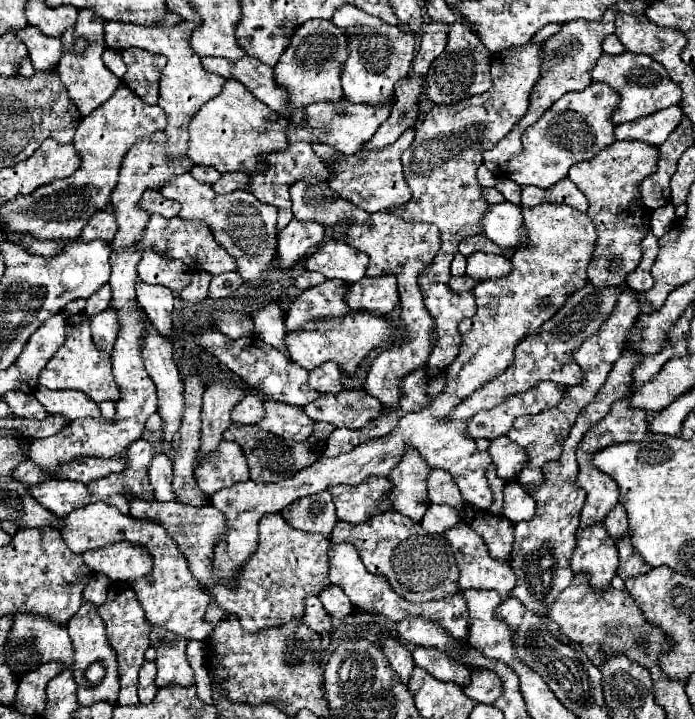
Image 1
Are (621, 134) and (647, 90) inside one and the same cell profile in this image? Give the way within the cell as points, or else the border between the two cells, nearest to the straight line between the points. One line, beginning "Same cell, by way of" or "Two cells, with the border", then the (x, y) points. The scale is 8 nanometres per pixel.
Two cells, with the border (617, 125), (630, 123), (632, 120), (642, 119), (643, 117), (654, 115), (654, 112), (662, 111), (664, 108), (669, 108), (672, 105), (680, 105)

